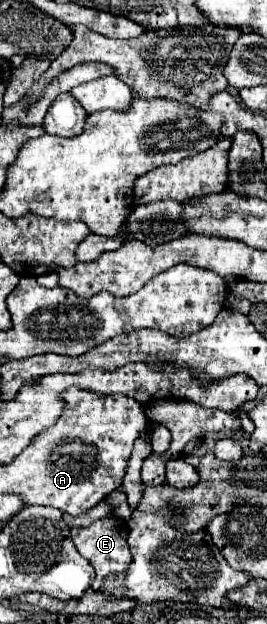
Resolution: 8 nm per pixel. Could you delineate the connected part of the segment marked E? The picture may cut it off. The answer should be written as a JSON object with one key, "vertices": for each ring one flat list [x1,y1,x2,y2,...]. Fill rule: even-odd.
{"vertices":[[106,516,106,518,100,518,96,520,94,524,86,526,86,528,72,528,70,530,70,536,74,540,74,546,78,548,78,552,90,560,94,572,96,572,96,578,94,578,94,584,92,588,98,590,104,582,104,578,110,574,110,572,124,572,128,566,130,566,130,548,128,548,128,526,122,518,116,518,116,516]]}

